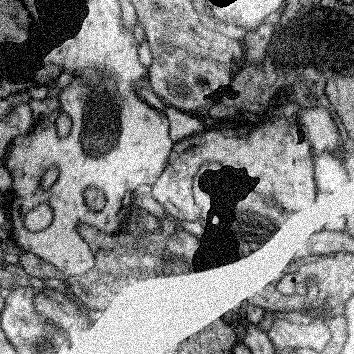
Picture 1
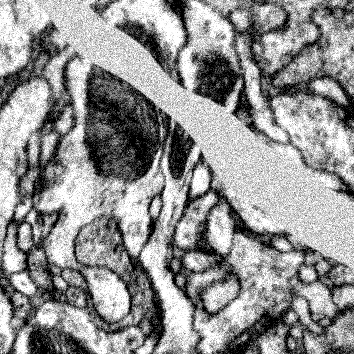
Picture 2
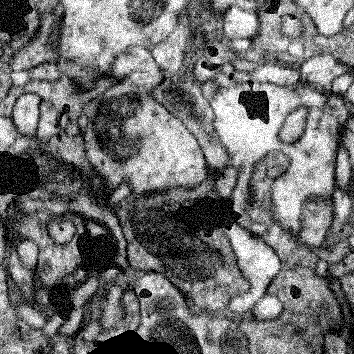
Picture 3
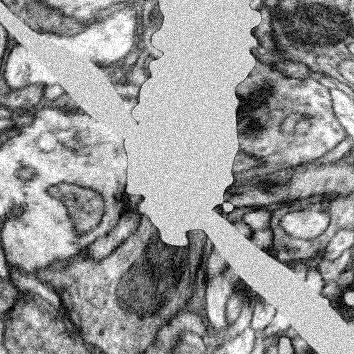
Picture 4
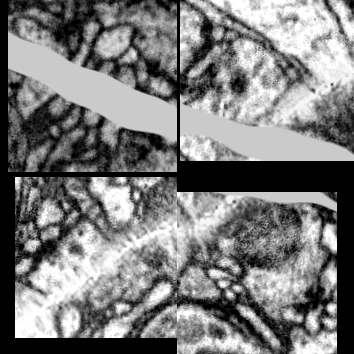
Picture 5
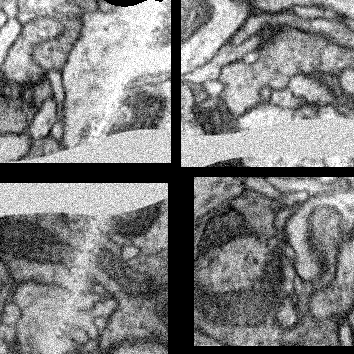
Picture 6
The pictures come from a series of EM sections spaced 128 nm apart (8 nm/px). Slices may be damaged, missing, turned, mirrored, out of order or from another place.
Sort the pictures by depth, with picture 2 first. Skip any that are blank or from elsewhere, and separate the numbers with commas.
2, 1, 4, 3, 6, 5

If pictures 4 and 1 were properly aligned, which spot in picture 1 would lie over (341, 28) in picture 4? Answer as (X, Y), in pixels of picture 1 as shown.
(346, 38)

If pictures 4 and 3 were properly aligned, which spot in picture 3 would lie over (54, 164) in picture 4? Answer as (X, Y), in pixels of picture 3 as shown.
(264, 129)

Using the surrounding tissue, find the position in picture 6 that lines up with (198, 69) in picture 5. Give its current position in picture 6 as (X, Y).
(208, 118)

